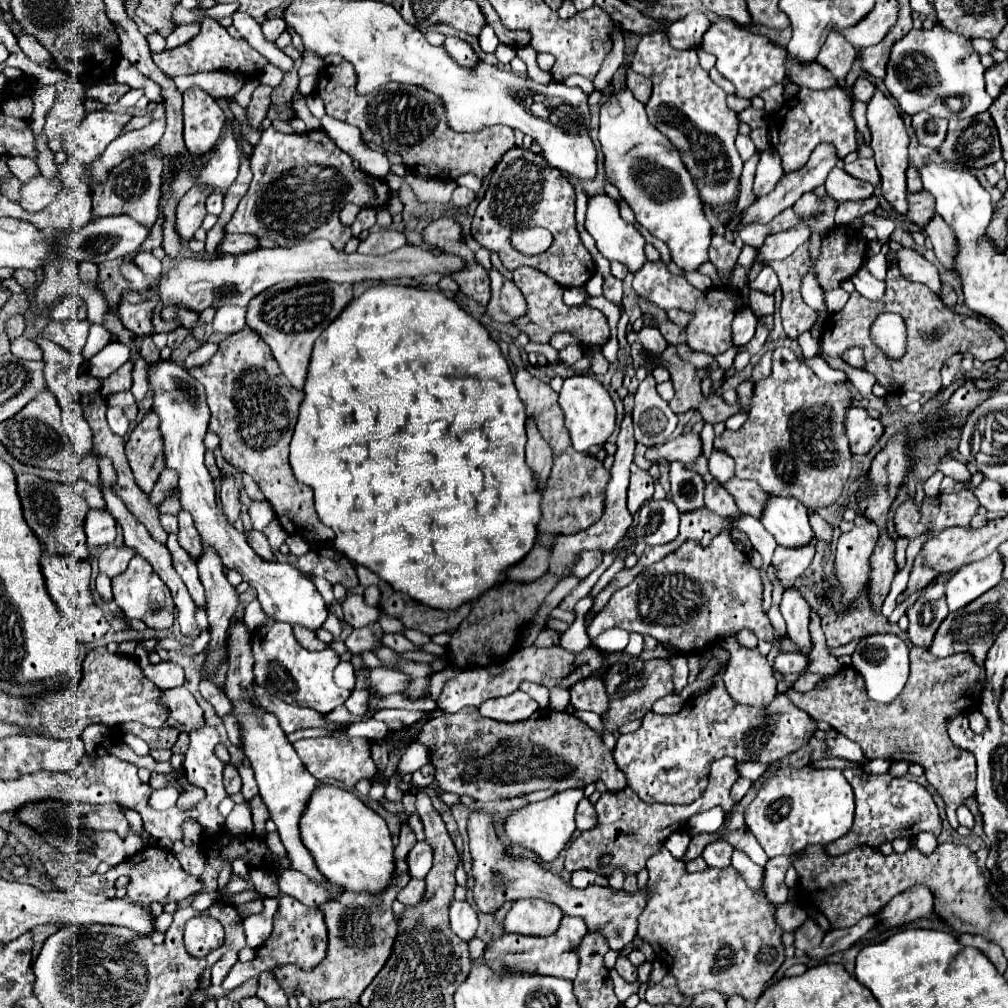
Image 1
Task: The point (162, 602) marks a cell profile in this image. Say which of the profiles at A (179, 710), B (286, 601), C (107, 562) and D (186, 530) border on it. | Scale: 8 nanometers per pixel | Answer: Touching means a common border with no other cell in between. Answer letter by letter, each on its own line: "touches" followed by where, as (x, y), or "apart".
A: apart
B: apart
C: touches (125, 568)
D: apart

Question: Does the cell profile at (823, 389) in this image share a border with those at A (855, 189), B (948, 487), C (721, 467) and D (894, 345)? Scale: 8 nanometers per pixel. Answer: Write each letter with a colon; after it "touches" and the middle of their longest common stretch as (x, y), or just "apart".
A: apart
B: apart
C: touches (729, 455)
D: apart

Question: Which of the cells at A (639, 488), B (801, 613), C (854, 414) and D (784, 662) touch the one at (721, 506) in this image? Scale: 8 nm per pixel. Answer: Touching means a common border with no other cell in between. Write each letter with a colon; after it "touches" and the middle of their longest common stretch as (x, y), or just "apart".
A: apart
B: apart
C: apart
D: apart

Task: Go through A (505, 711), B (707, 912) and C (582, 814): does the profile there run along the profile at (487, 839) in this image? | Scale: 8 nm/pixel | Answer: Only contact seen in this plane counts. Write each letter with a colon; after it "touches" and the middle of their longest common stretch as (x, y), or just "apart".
A: apart
B: touches (643, 910)
C: apart

